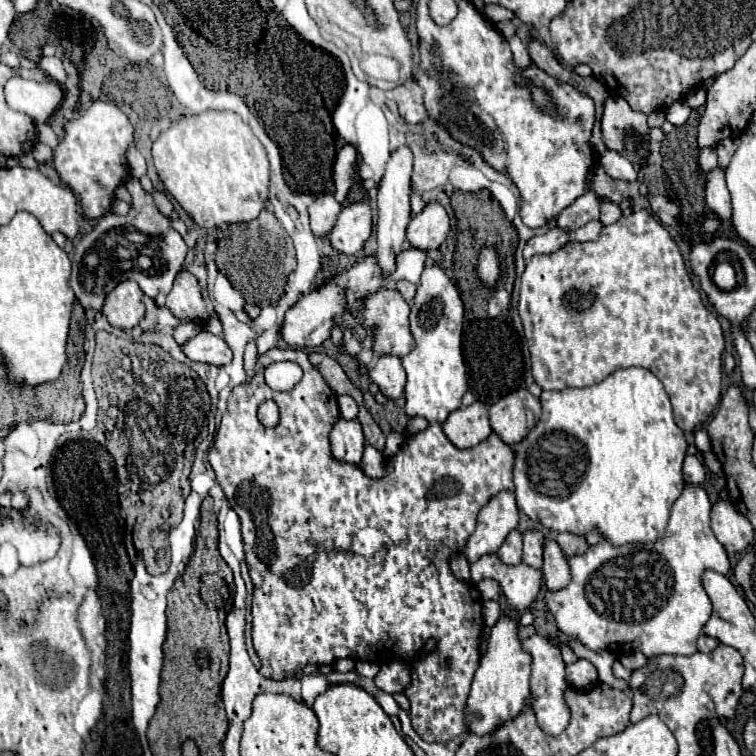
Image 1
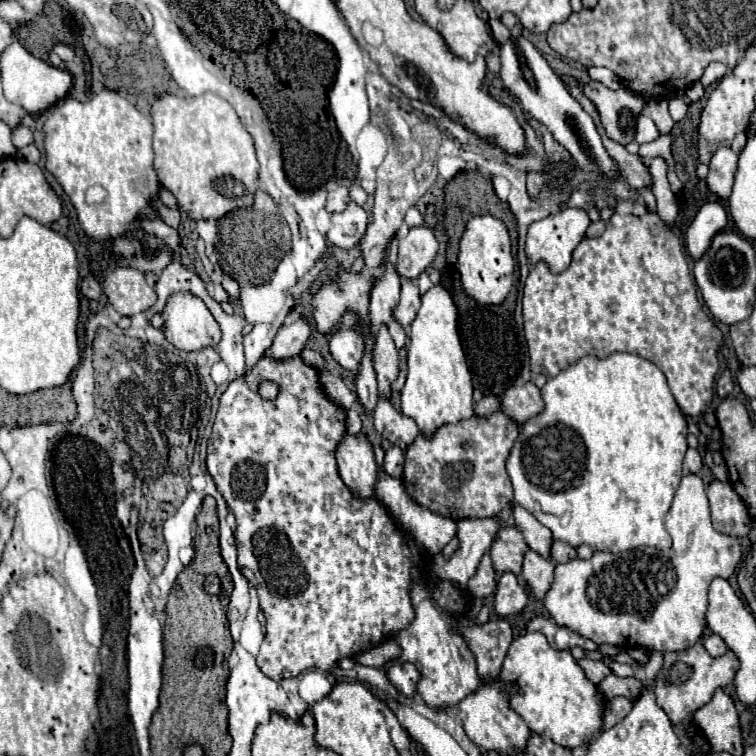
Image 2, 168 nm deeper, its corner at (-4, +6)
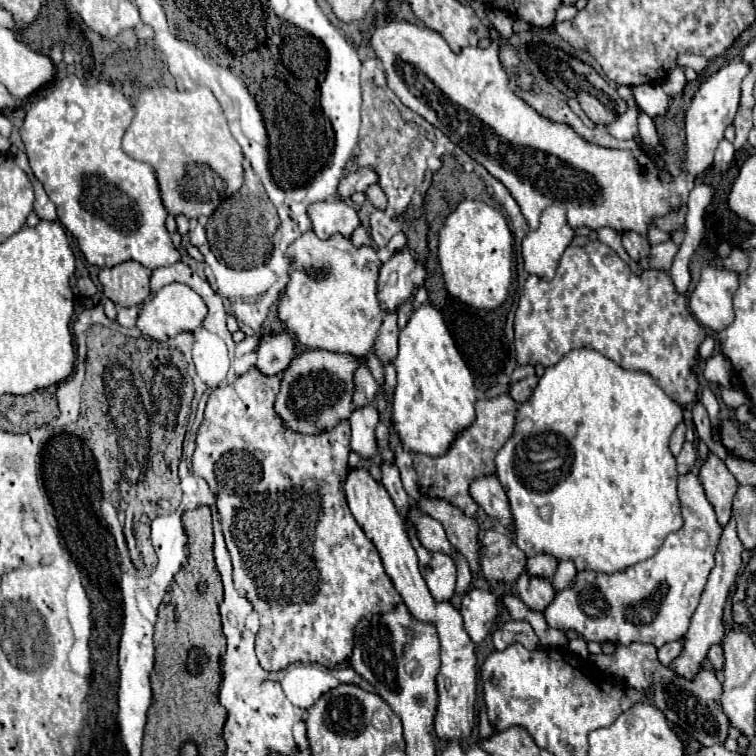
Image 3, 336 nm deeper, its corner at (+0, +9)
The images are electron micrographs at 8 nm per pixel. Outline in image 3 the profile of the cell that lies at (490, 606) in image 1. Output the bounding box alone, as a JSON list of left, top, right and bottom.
[344,467,476,739]

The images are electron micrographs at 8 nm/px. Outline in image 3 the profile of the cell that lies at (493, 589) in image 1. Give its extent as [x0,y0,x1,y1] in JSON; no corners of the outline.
[420,499,480,573]

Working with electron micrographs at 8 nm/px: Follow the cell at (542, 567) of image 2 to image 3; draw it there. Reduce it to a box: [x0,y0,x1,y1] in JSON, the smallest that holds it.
[516,571,554,611]

